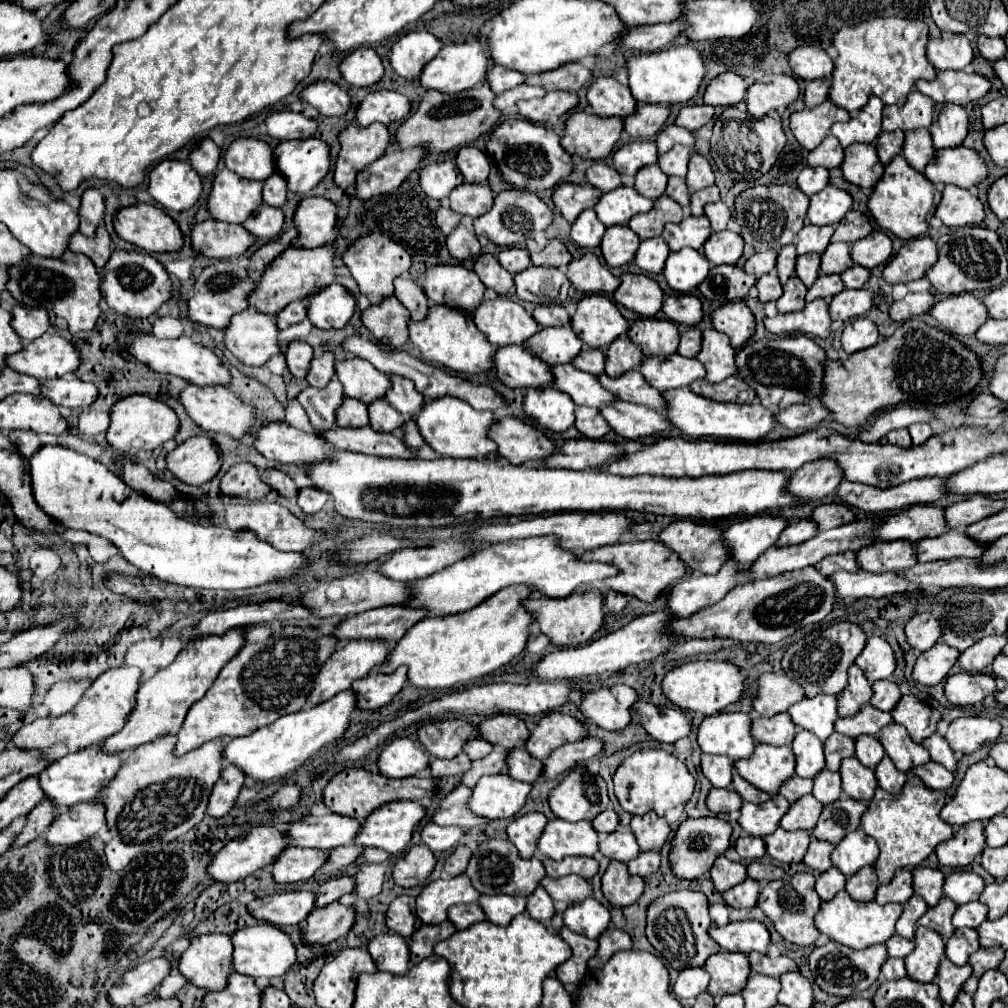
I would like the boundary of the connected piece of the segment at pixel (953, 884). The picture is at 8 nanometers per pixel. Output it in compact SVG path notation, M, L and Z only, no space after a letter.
M954 871L944 881L944 895L956 901L956 905L976 901L984 891L984 881L972 871Z

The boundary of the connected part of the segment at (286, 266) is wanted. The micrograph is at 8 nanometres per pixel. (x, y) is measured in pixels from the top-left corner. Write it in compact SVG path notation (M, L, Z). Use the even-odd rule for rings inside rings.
M330 245L316 247L316 249L292 249L288 247L284 255L276 257L268 269L264 269L264 277L256 281L256 289L248 295L248 305L256 307L260 313L278 313L294 299L304 299L320 287L330 285L336 277L332 271L332 257L334 249Z

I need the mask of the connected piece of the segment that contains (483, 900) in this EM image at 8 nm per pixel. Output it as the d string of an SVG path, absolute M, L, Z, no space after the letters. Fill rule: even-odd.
M480 895L478 905L484 909L484 915L490 923L508 927L510 921L526 909L526 899L524 897L508 897L508 895L496 895L496 897Z

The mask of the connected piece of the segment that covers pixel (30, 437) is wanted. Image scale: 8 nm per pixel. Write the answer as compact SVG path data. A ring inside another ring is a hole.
M10 431L8 439L18 447L18 451L20 451L22 457L30 457L42 445L42 441L38 439L38 435L32 433L32 431Z

